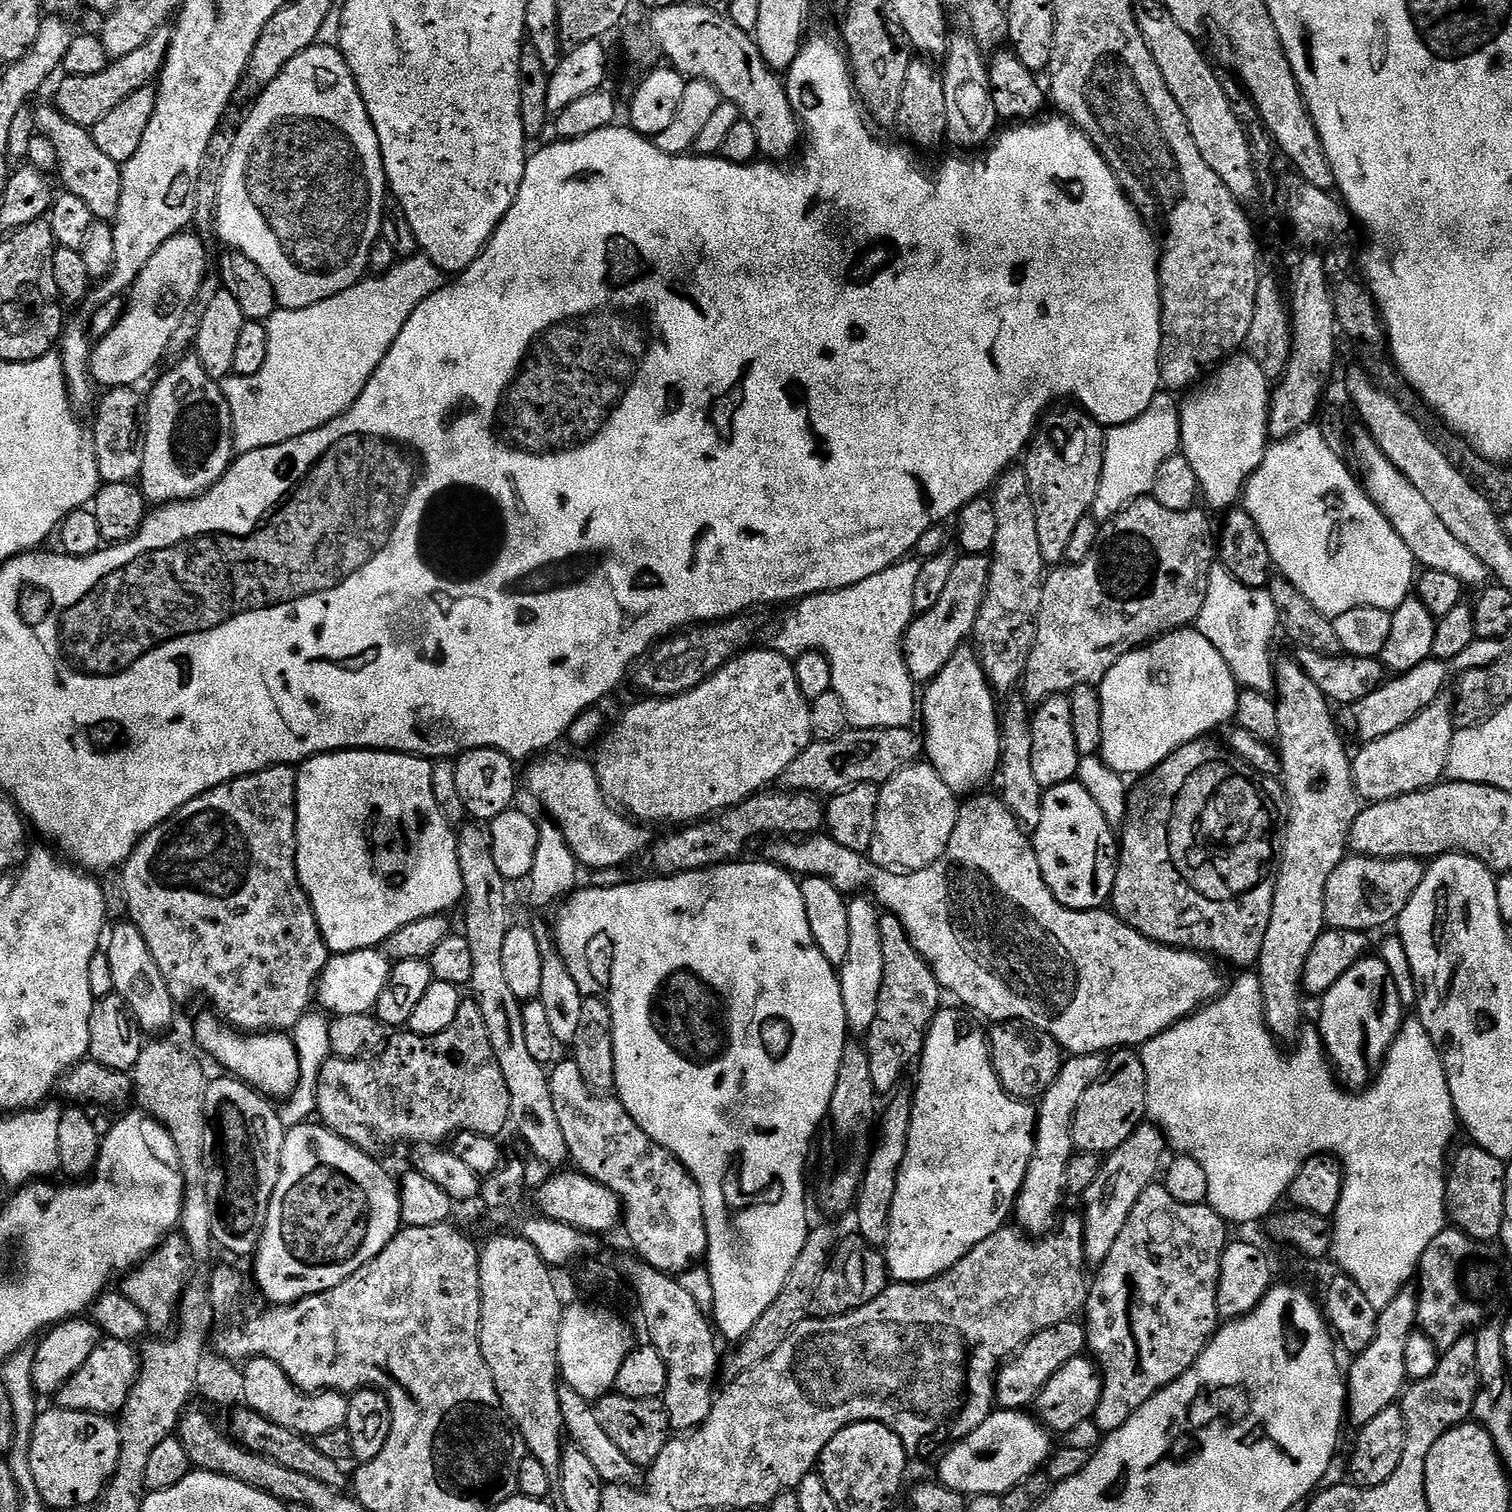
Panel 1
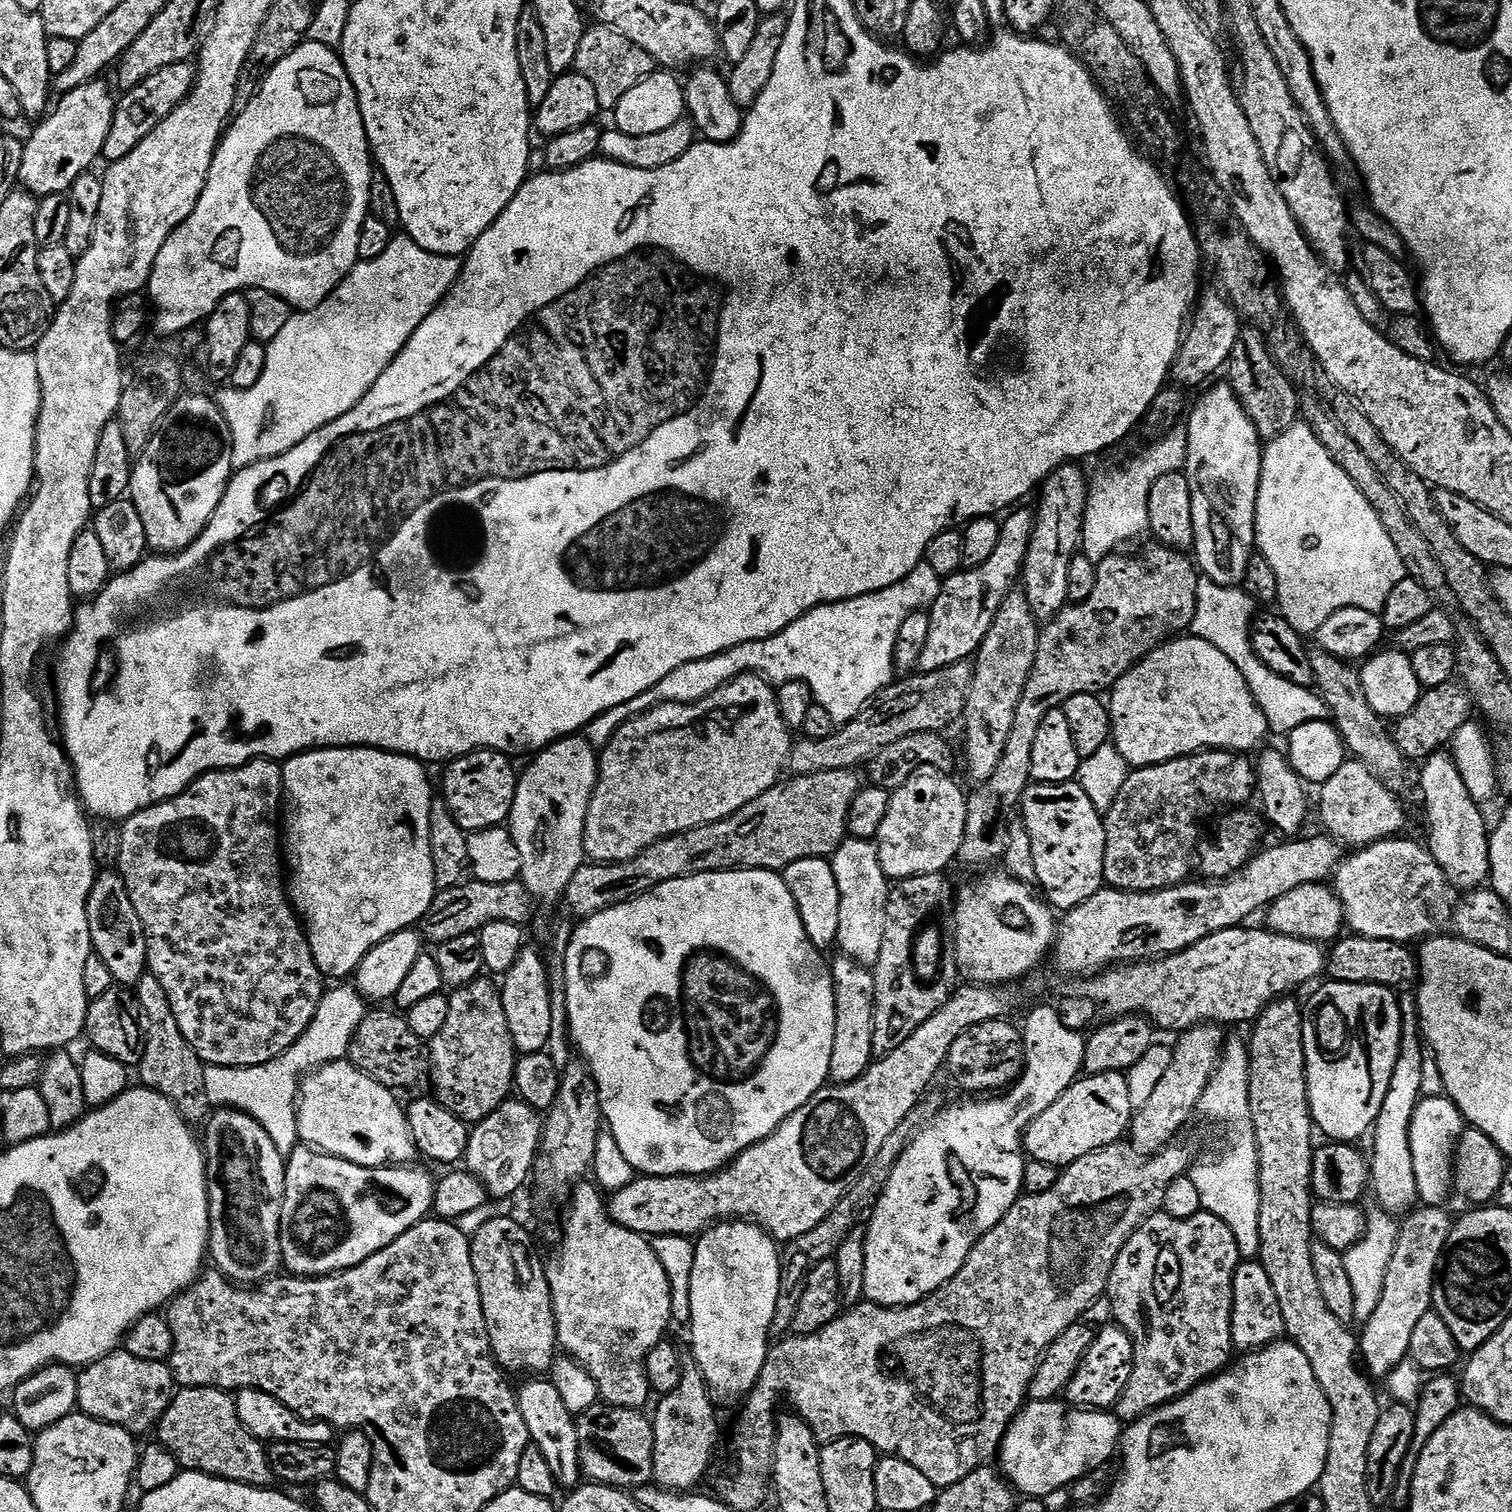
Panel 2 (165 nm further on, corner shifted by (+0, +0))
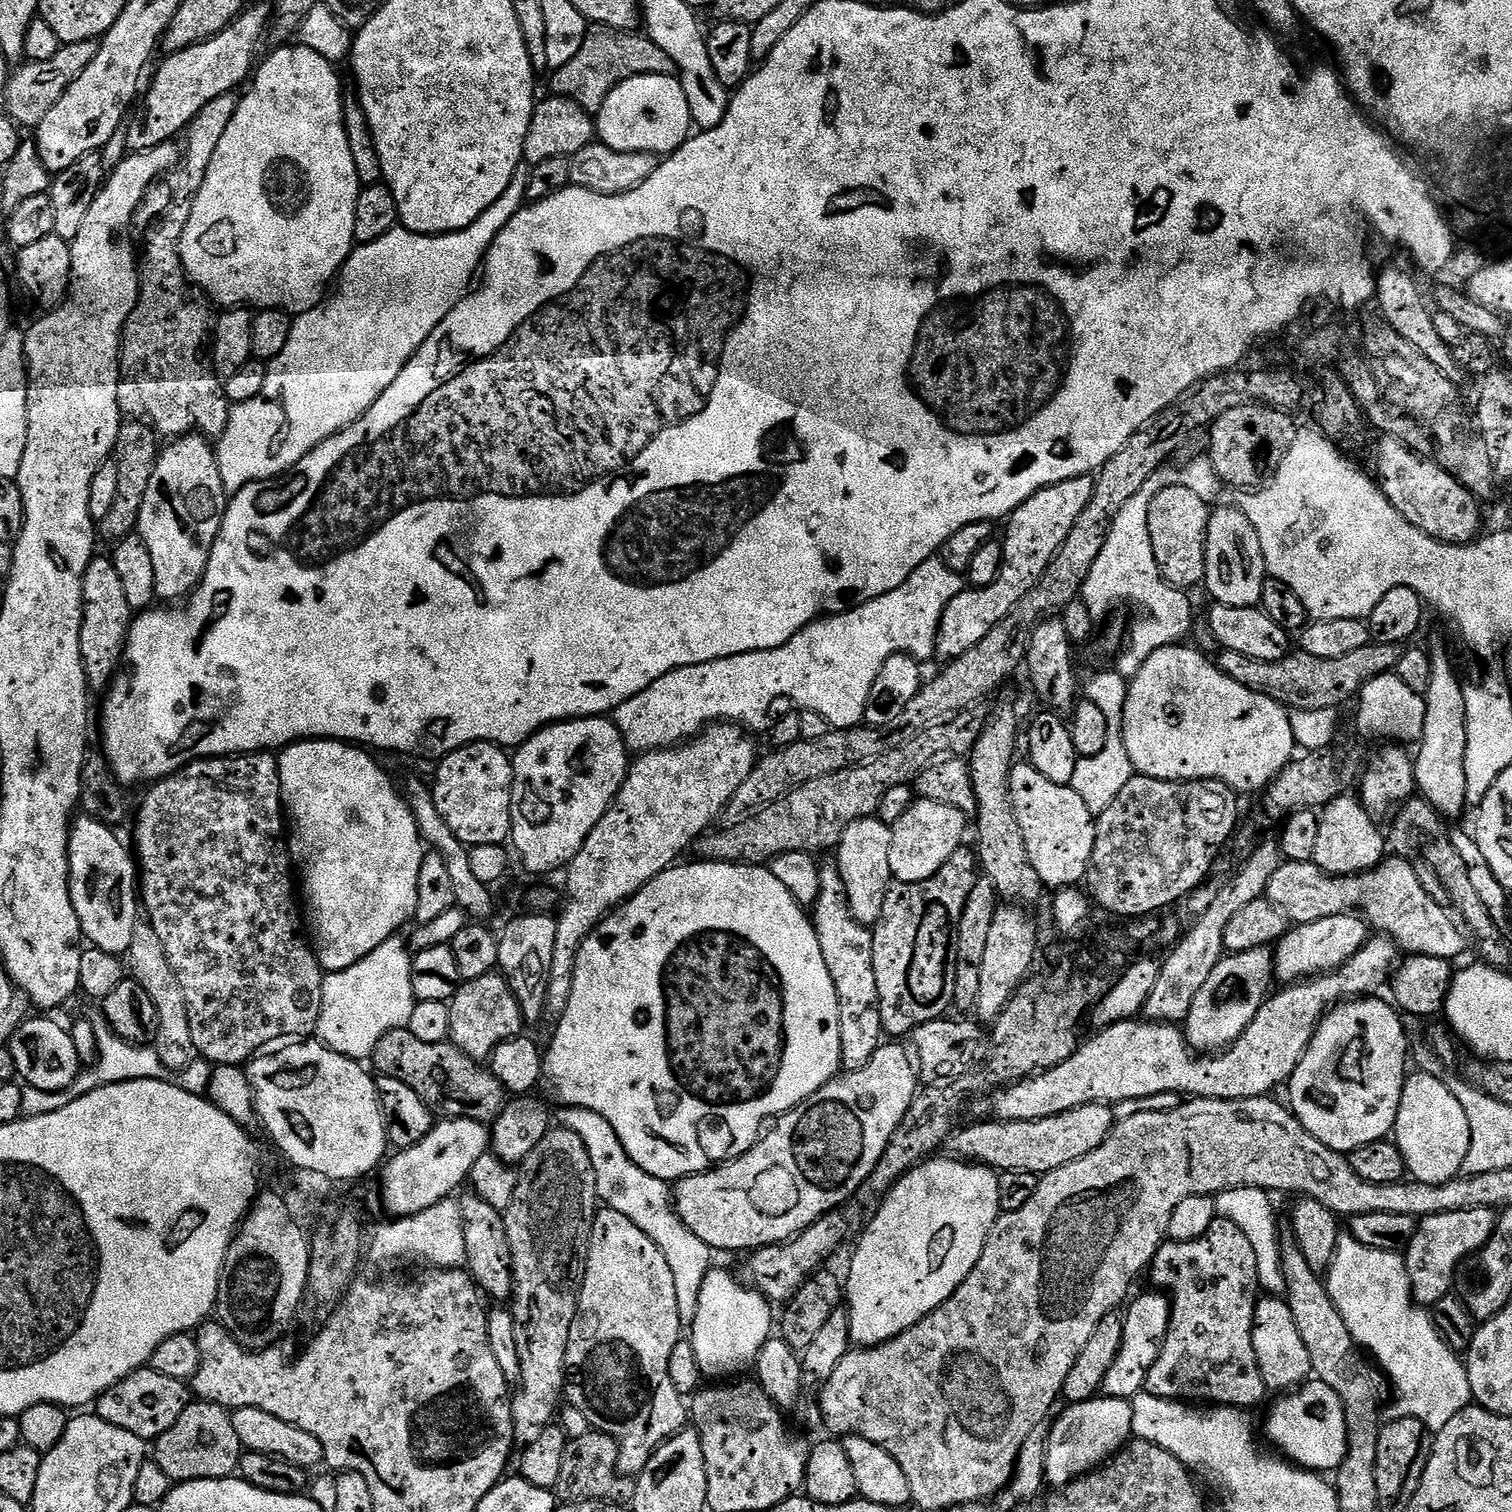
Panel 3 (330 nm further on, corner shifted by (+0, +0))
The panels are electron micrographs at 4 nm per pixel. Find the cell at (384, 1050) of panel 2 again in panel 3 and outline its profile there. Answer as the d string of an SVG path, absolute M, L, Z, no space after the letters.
M407 1028L387 1032L372 1051L370 1064L379 1075L406 1082L406 1086L410 1086L410 1090L414 1090L414 1094L418 1094L418 1098L422 1098L422 1102L426 1102L433 1113L444 1118L463 1118L491 1125L506 1103L502 1082L498 1082L498 1078L494 1078L487 1067L472 1060L451 1042L421 1042Z

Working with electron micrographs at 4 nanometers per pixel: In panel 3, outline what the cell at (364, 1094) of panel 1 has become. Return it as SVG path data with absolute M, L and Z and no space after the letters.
M499 971L486 974L482 978L463 981L448 1004L448 1013L451 1044L477 1062L487 1061L499 1044L513 1040L526 1028L522 1010L506 978Z

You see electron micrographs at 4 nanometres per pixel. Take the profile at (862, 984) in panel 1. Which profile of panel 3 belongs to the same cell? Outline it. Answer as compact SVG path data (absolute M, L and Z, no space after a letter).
M867 816L864 820L855 820L847 828L835 849L834 863L840 869L842 882L846 882L846 898L850 902L850 910L859 924L875 926L882 914L886 894L894 880L890 870L891 841L891 827L876 816Z

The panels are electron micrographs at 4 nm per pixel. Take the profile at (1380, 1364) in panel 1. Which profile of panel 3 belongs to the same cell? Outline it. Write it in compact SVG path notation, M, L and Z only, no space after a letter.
M1475 1208L1469 1212L1447 1212L1423 1217L1416 1225L1414 1238L1410 1238L1403 1253L1413 1301L1421 1306L1435 1306L1441 1298L1449 1295L1453 1291L1461 1263L1491 1238L1497 1219L1497 1213L1491 1208Z

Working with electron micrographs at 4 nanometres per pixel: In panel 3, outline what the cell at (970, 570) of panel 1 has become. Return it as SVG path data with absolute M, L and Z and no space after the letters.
M1091 475L1070 478L1066 482L1052 484L1034 493L1022 506L1013 510L1007 517L1008 529L1002 535L1004 561L998 578L985 588L969 587L960 592L950 606L942 614L942 622L938 624L938 634L934 641L934 652L941 656L941 661L957 660L966 650L974 650L1002 618L1006 618L1014 610L1014 606L1028 591L1046 576L1046 566L1058 554L1062 542L1074 530L1074 522L1086 510L1086 502L1094 494L1095 479Z

